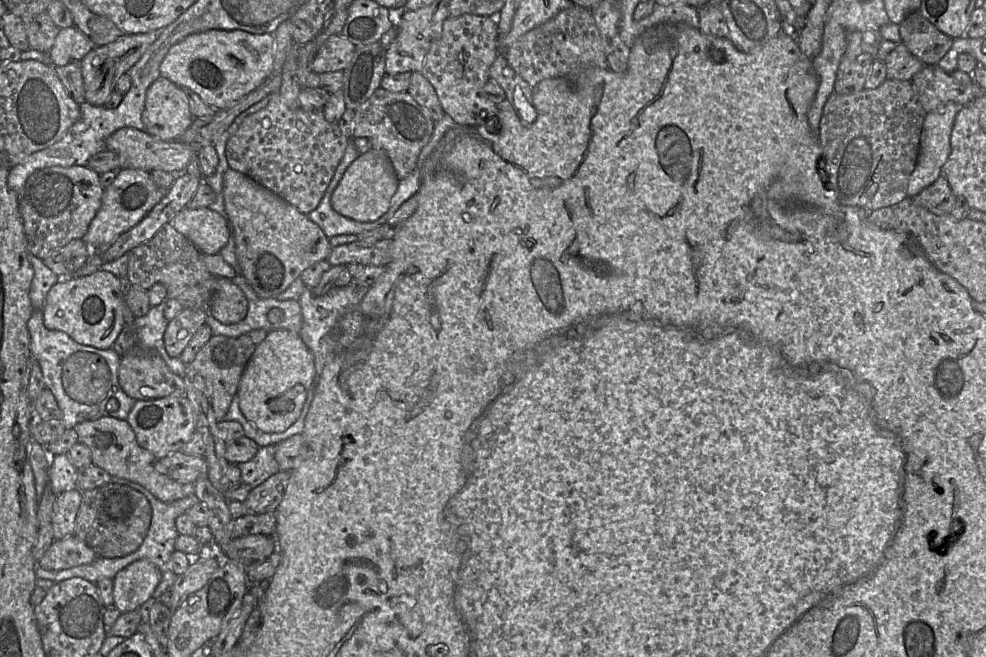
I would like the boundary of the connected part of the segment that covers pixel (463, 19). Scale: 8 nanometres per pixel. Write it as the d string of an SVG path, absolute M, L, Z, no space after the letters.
M463 14L458 17L449 17L443 22L441 35L438 39L435 39L432 42L430 49L426 55L421 73L427 78L427 80L434 87L438 99L440 101L440 104L443 110L445 111L445 113L450 115L458 125L481 126L486 124L489 127L489 129L498 130L499 128L498 123L496 121L492 121L494 119L491 119L498 113L498 105L492 102L491 100L487 99L482 93L485 83L489 80L490 66L492 65L498 53L499 53L499 33L498 33L497 17L495 18L488 16L478 16L473 14Z

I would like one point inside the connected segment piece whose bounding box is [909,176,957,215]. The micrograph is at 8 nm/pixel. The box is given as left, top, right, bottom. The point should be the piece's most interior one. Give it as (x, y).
(938, 198)

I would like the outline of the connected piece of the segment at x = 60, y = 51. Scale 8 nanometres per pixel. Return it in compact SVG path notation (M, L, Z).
M75 26L60 28L52 48L49 63L54 67L80 62L95 45Z

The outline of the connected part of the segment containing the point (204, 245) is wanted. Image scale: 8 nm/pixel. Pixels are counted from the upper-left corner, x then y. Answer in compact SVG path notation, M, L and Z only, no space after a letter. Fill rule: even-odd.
M185 207L176 214L171 224L204 255L218 254L229 239L226 220L209 207Z

